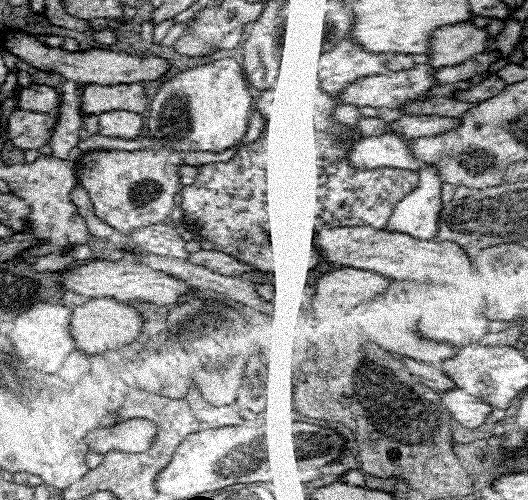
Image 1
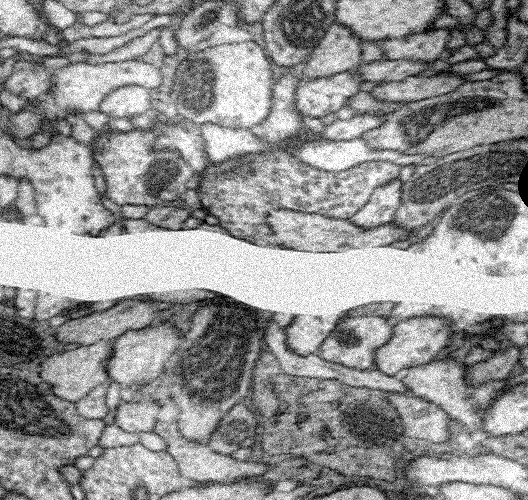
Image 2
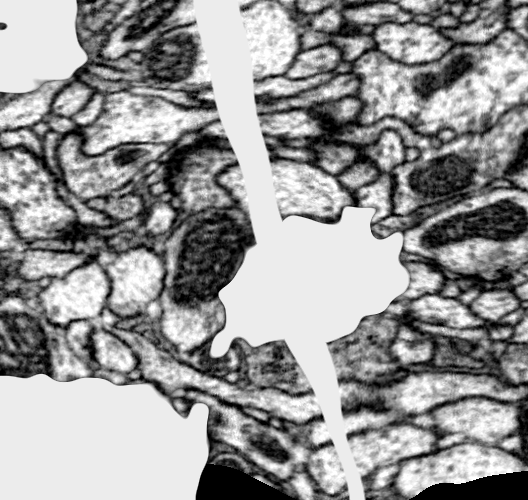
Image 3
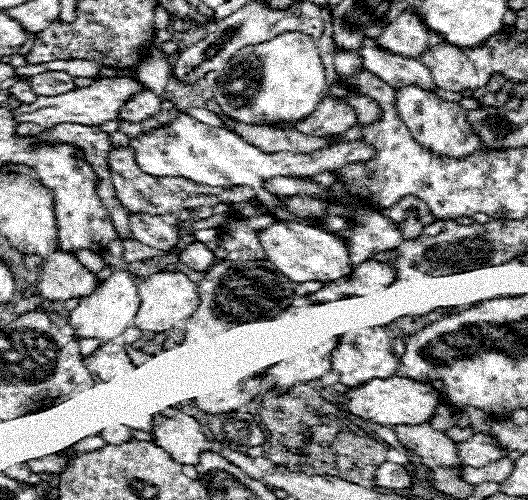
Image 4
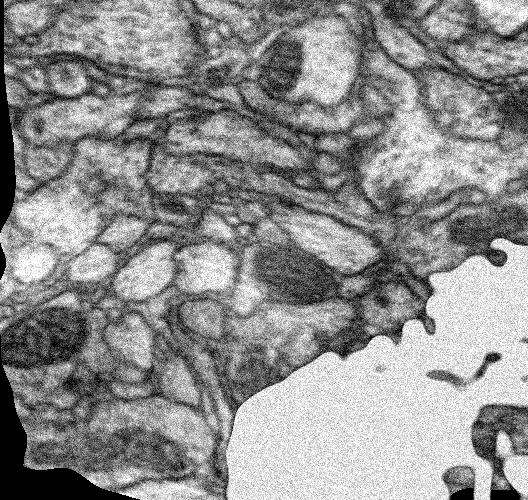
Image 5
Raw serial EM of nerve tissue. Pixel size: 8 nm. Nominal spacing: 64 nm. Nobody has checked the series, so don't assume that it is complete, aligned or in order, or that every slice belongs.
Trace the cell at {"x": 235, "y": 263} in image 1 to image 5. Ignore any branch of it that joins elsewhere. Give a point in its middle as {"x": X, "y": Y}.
{"x": 213, "y": 226}

